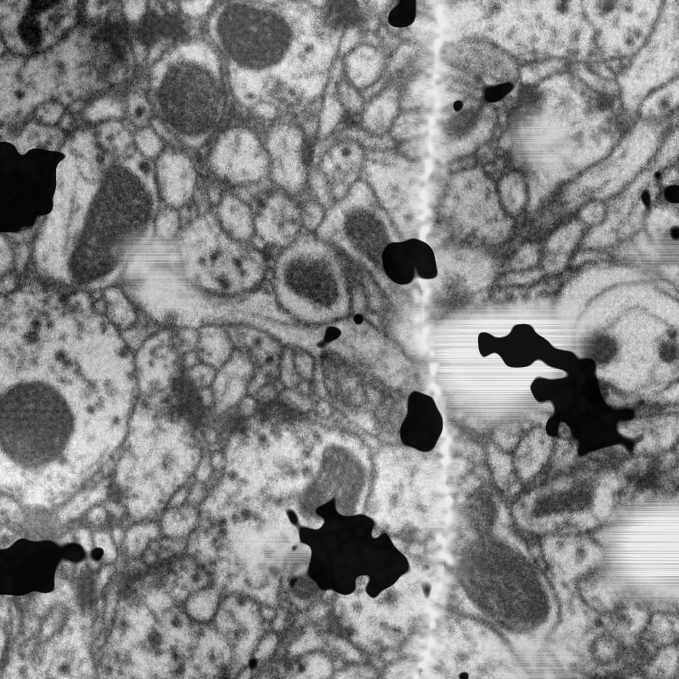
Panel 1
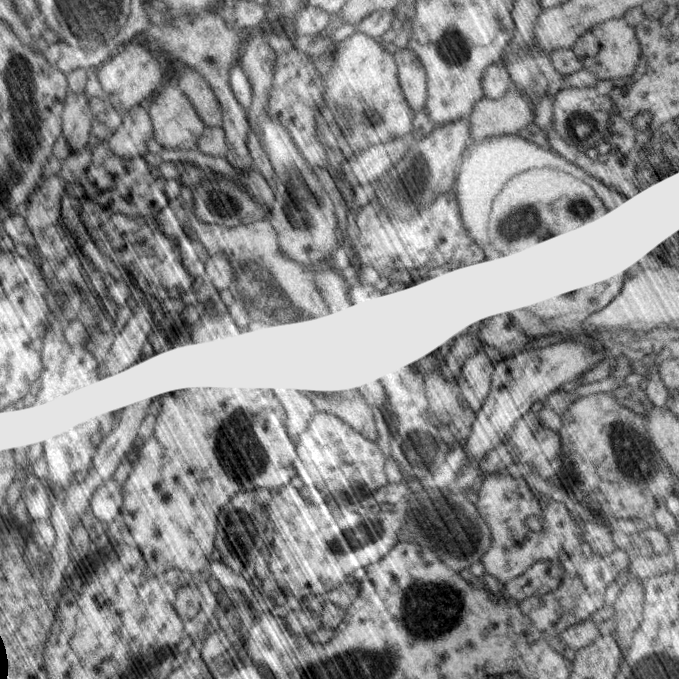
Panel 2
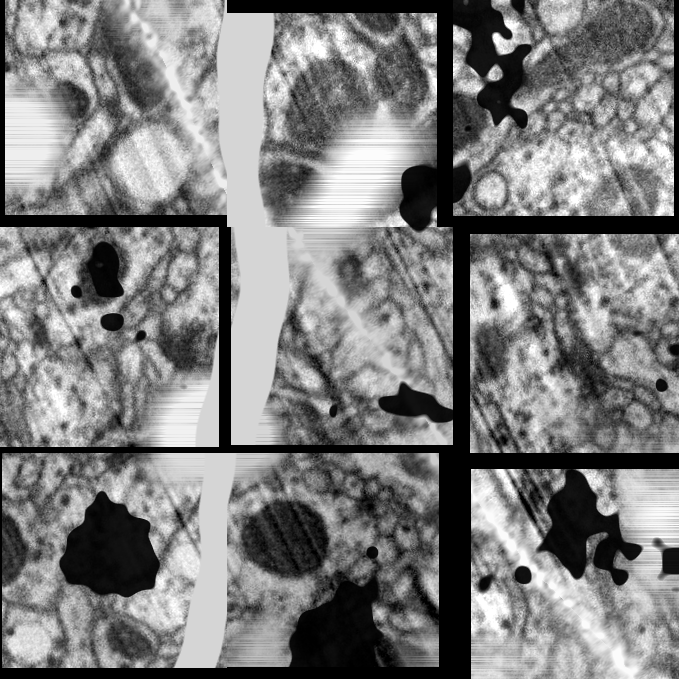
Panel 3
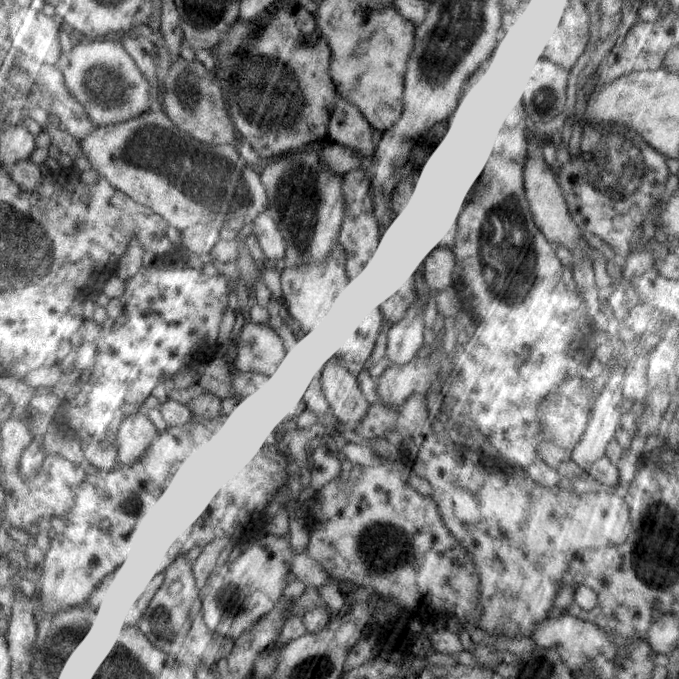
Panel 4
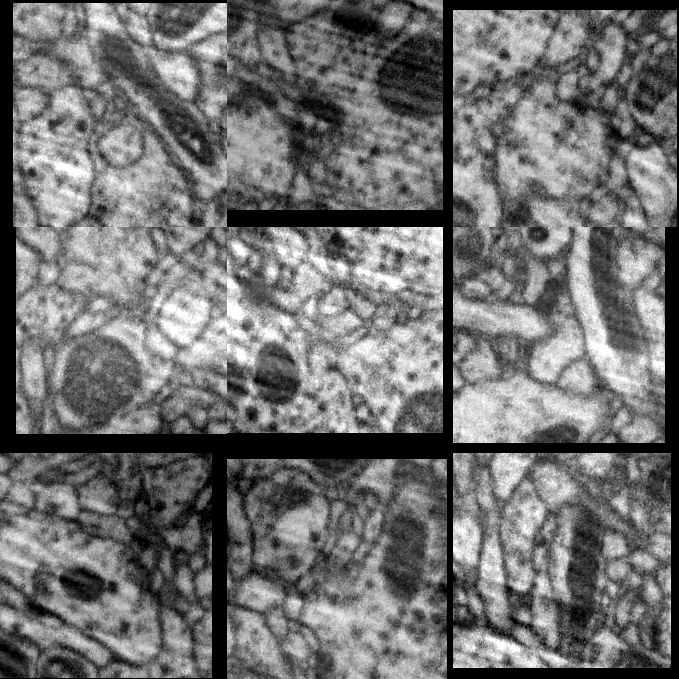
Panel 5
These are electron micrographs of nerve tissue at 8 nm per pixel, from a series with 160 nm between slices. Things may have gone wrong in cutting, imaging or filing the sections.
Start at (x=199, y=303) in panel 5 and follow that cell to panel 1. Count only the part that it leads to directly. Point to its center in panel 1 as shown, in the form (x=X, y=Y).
(x=238, y=158)

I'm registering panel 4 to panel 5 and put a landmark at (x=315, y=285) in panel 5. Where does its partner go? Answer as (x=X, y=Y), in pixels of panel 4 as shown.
(x=606, y=446)

